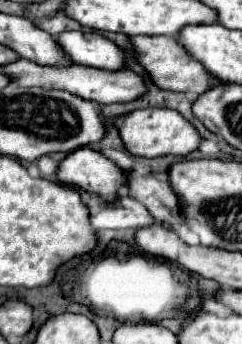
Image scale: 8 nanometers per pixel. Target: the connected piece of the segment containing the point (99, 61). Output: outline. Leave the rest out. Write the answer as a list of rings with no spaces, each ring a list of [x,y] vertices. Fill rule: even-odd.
[[[92,30],[62,32],[56,38],[56,44],[74,64],[106,68],[106,70],[120,70],[124,66],[122,50],[114,42]]]

